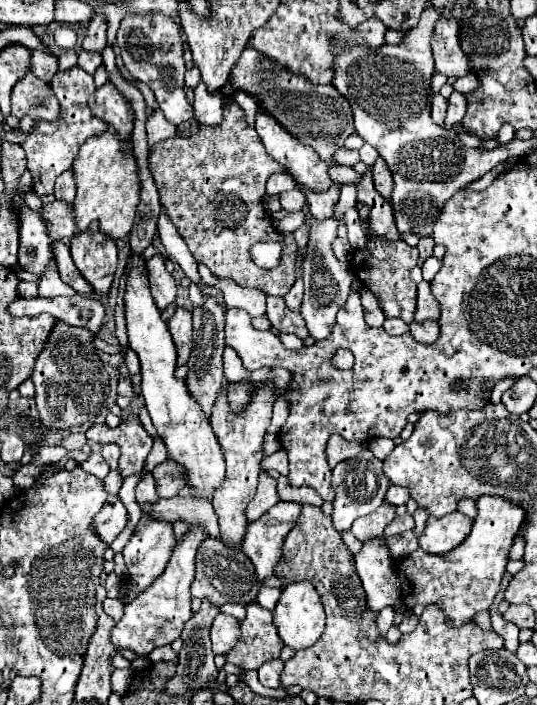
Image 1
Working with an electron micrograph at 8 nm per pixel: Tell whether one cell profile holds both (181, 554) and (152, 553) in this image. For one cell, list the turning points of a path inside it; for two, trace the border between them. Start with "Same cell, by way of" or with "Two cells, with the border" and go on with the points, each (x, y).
Two cells, with the border (125, 606), (141, 596), (164, 573), (166, 565), (170, 560), (175, 540), (177, 539)

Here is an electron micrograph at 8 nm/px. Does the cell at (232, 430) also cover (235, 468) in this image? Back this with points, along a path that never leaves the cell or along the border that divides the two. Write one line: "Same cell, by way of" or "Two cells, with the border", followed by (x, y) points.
Same cell, by way of (243, 450)

